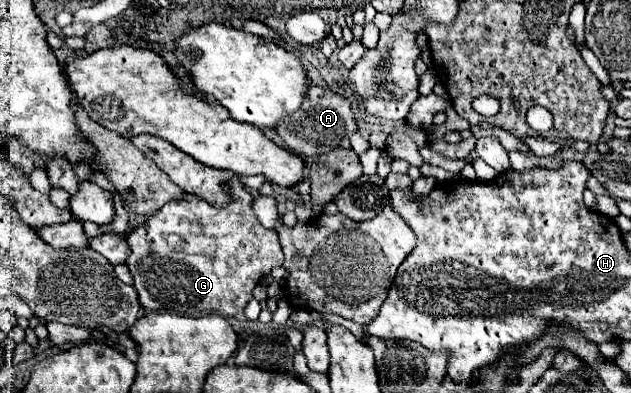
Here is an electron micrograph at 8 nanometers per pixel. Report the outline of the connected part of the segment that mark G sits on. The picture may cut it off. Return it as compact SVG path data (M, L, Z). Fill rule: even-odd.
M235 179L229 181L231 201L227 207L217 209L195 195L183 195L179 201L169 201L153 217L141 223L135 231L129 233L127 241L131 255L127 267L133 275L133 287L139 293L139 303L149 311L169 311L175 315L203 317L203 315L221 315L245 321L245 305L253 299L253 287L271 273L273 267L281 265L283 253L277 233L265 229L253 213L253 195L245 185Z

